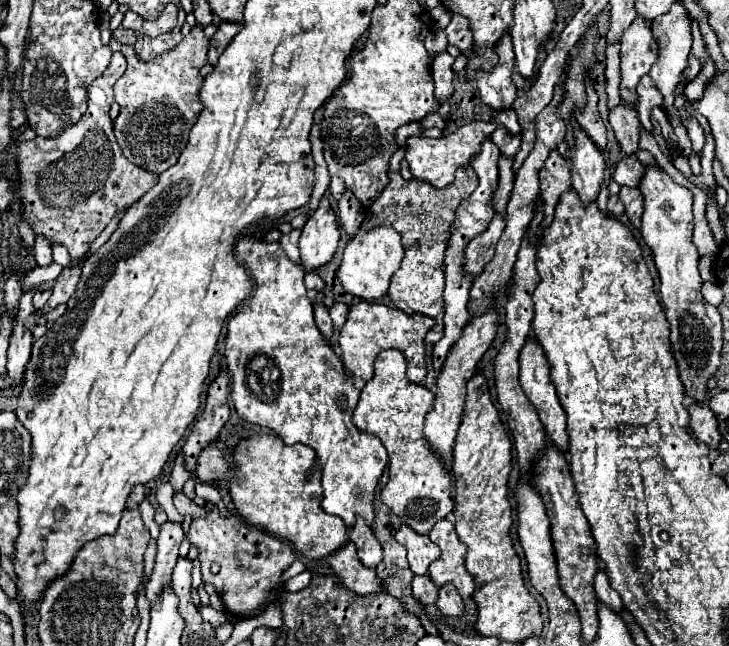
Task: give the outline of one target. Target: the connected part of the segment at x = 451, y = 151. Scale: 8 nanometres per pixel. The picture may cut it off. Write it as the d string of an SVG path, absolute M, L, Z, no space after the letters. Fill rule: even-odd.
M468 122L468 124L460 126L456 132L450 132L440 138L424 138L424 136L408 138L406 160L410 164L412 176L416 180L430 182L434 188L444 188L444 186L452 184L456 168L470 162L472 152L476 152L476 148L480 148L480 140L486 140L496 128L498 128L498 124L492 124L492 122Z

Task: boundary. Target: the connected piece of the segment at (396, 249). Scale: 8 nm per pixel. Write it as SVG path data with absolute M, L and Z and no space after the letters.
M374 226L372 230L358 230L352 242L348 242L342 264L338 268L338 280L344 286L344 290L352 296L358 296L362 300L376 300L382 298L388 290L392 274L398 270L404 256L400 234L390 226Z

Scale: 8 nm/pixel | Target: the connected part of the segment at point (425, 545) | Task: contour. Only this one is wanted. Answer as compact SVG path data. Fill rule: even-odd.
M402 524L396 532L396 540L406 546L408 562L414 574L426 574L428 566L440 556L440 548L424 534L414 532L406 524Z

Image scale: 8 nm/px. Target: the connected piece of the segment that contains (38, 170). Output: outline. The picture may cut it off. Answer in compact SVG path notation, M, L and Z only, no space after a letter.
M114 52L106 72L88 86L88 110L76 124L56 138L38 136L36 140L16 144L22 220L30 224L34 234L44 236L50 246L66 246L74 260L84 258L92 240L98 238L118 212L128 210L158 184L158 174L146 172L124 158L112 132L112 120L108 116L114 102L112 86L124 70L124 56Z

